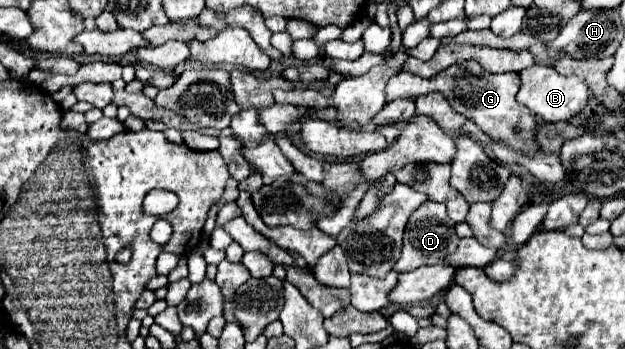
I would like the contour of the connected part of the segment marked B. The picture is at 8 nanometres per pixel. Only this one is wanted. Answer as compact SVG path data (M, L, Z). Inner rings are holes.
M530 66L530 68L524 68L520 72L520 92L516 96L516 100L530 108L538 118L546 120L546 122L560 122L560 120L570 120L572 116L580 114L586 104L588 104L588 96L590 96L590 90L586 86L586 82L578 76L562 76L558 74L554 68L550 66Z

